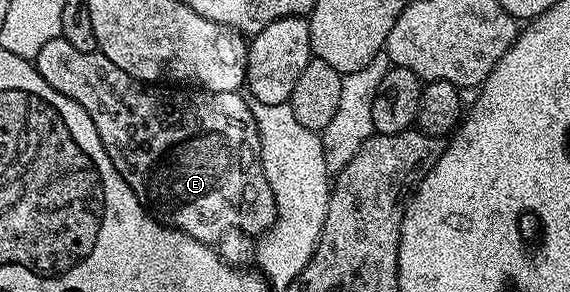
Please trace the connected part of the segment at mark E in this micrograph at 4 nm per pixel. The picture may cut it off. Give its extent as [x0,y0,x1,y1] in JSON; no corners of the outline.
[35,38,277,245]

